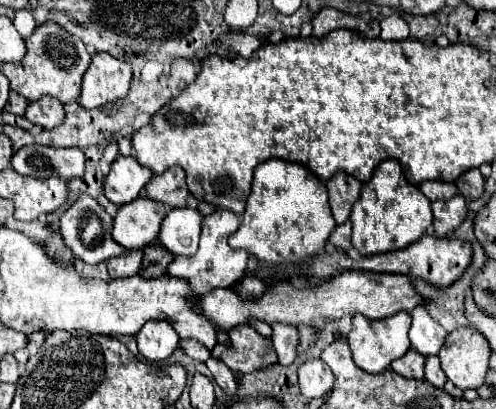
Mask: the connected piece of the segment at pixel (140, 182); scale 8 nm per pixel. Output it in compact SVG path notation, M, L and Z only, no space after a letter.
M118 157L112 163L112 169L104 181L104 195L114 205L126 205L134 201L146 183L154 177L148 167L142 167L134 157Z

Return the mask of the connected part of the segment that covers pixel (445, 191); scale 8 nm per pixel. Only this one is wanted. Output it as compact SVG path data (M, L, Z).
M424 181L418 187L430 201L448 201L458 193L454 183L444 183L444 181Z

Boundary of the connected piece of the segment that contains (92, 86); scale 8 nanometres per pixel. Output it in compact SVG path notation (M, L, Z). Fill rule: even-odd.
M96 53L90 61L88 71L84 73L82 95L78 103L84 109L96 109L106 103L114 103L128 95L130 83L132 83L130 65L108 53Z

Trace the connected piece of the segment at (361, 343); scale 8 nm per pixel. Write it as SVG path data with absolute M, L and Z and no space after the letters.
M406 311L394 313L392 317L378 319L378 321L368 321L366 317L352 317L352 329L346 335L346 341L350 345L354 363L368 373L380 373L388 369L394 359L402 357L410 349L410 339L408 339L410 323L412 319L410 319L410 313Z

